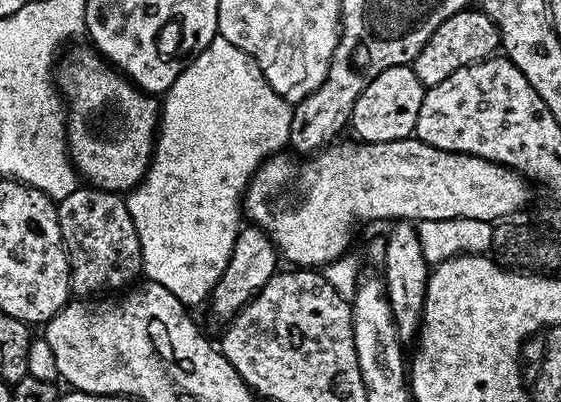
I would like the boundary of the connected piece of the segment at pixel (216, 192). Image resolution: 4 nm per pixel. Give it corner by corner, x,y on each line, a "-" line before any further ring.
219,34
164,93
163,123
153,149
153,161
141,183
128,193
127,203
139,234
144,275
149,275
152,283
171,290
181,304
204,305
215,282
227,270
231,246
235,246
237,233
243,227
242,197
249,179
264,160
288,145
292,117
293,108
271,90
255,61

